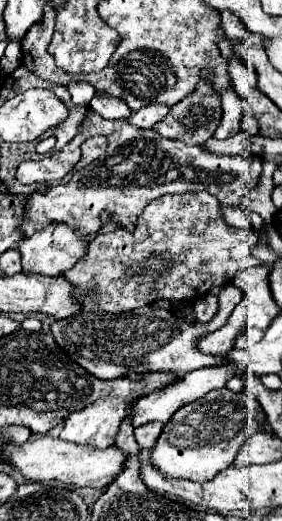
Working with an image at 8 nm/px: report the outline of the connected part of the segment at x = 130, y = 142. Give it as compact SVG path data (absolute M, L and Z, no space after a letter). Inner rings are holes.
M90 109L78 133L83 133L86 139L72 139L70 145L64 145L60 151L50 153L46 159L24 161L18 167L16 177L22 185L54 183L64 179L74 169L74 165L80 159L80 145L84 141L96 135L108 139L108 151L104 153L104 157L76 171L68 183L50 187L46 193L34 193L28 198L24 211L26 217L22 225L26 237L34 235L36 231L42 231L50 223L64 223L86 235L96 233L98 227L102 225L100 219L102 211L108 211L120 227L128 227L138 221L140 213L152 199L190 191L208 191L224 205L242 207L242 199L258 185L262 173L260 157L254 155L216 157L202 151L200 147L164 139L152 129L134 129L134 125L130 125L126 119L106 121ZM108 129L114 131L110 133Z

